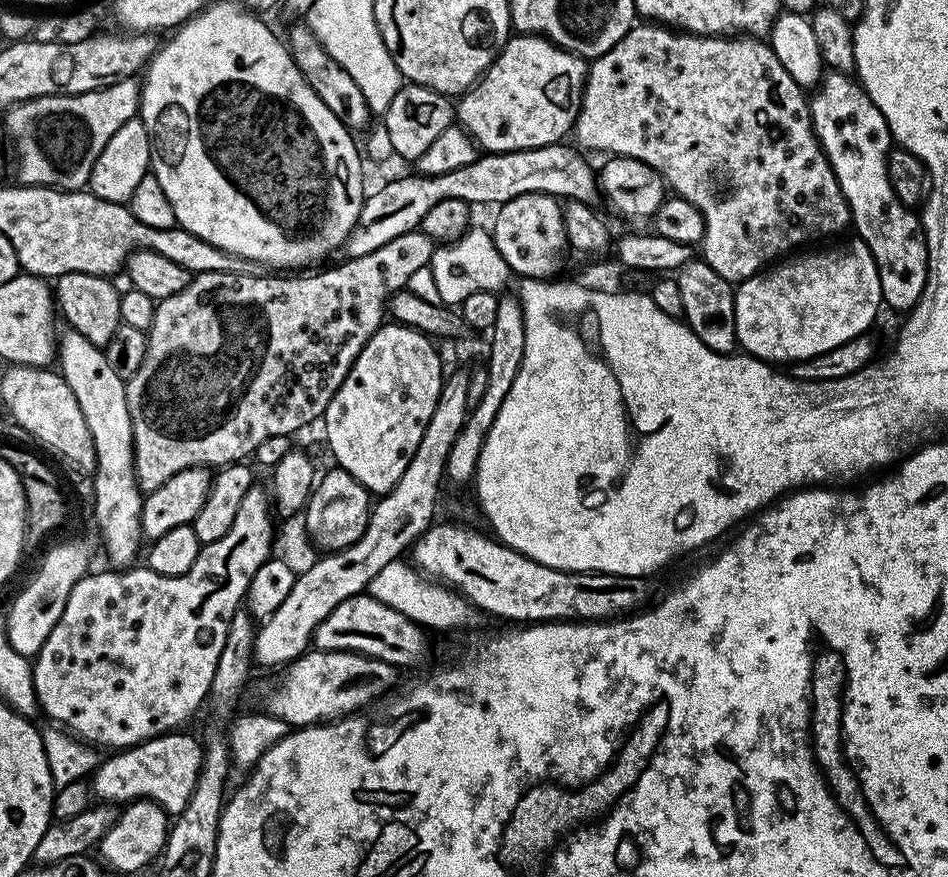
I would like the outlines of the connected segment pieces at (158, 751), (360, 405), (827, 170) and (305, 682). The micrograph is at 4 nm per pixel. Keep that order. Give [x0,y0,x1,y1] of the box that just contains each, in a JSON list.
[[90,731,204,814],[322,323,444,494],[575,22,852,286],[266,650,398,730]]

